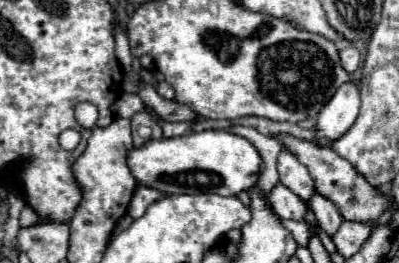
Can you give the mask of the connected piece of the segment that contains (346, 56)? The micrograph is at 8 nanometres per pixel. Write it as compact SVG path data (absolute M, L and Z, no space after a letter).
M346 46L344 50L340 50L340 60L342 60L342 66L348 74L354 74L362 62L362 56L360 56L360 50L356 46Z

